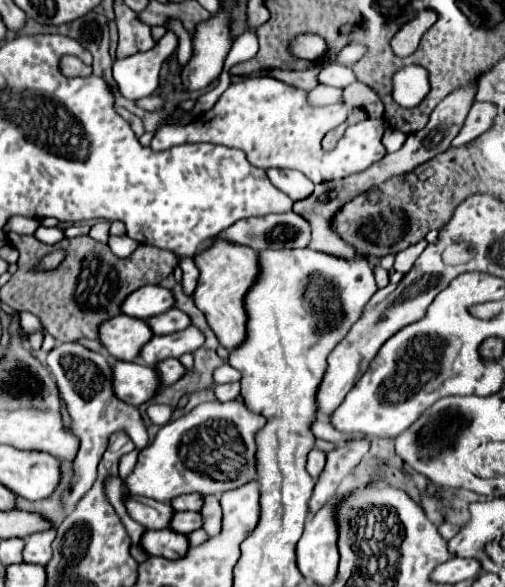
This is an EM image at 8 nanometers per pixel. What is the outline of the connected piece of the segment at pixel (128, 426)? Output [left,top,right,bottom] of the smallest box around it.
[47,341,147,509]

